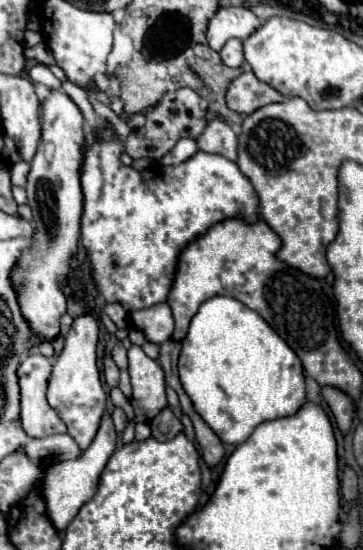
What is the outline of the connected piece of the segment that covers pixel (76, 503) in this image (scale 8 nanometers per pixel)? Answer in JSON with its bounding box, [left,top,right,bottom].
[43,413,117,533]

